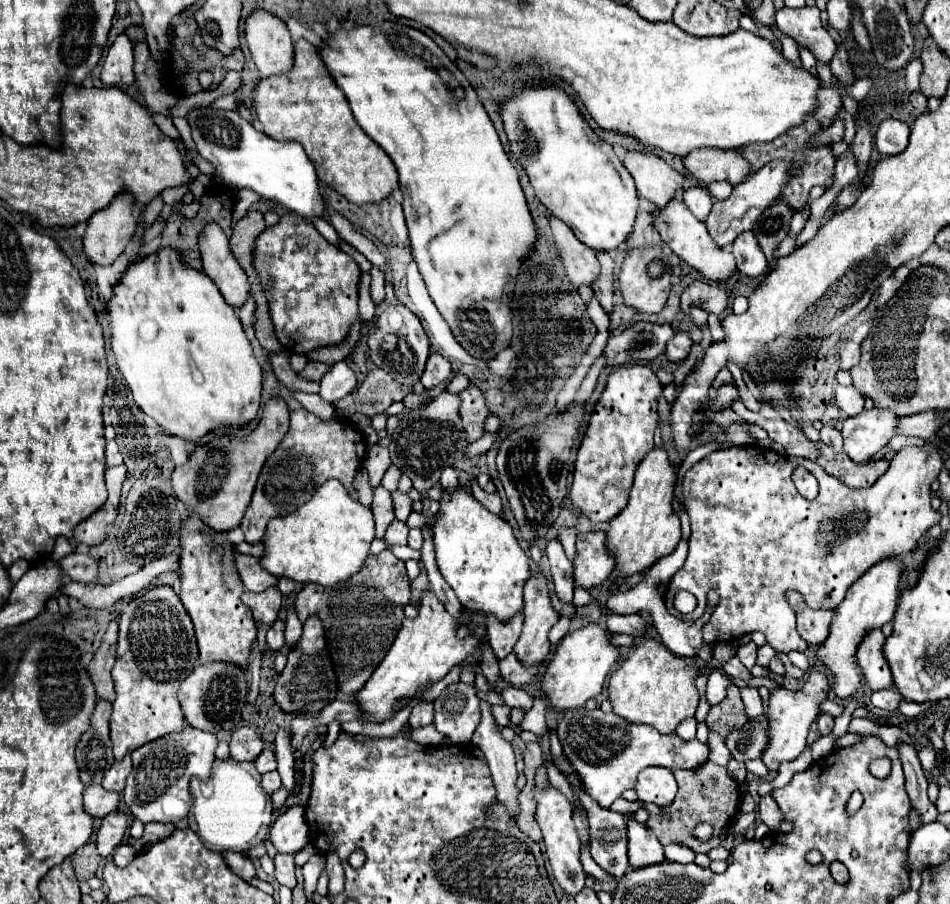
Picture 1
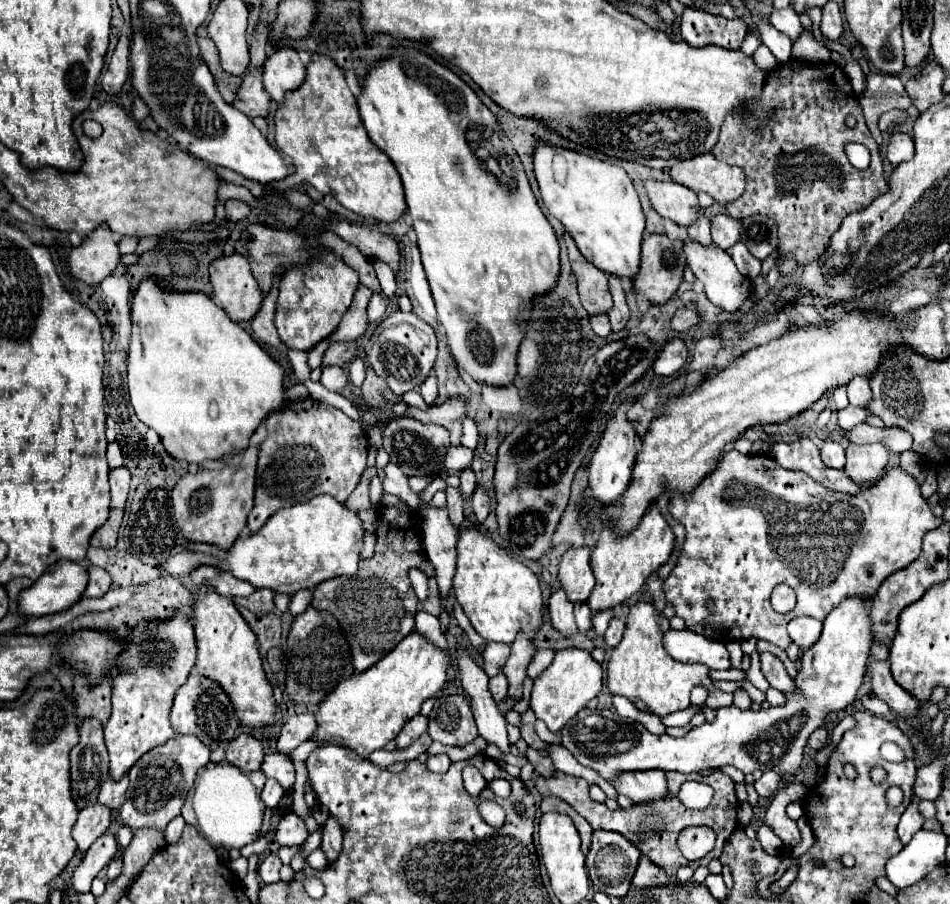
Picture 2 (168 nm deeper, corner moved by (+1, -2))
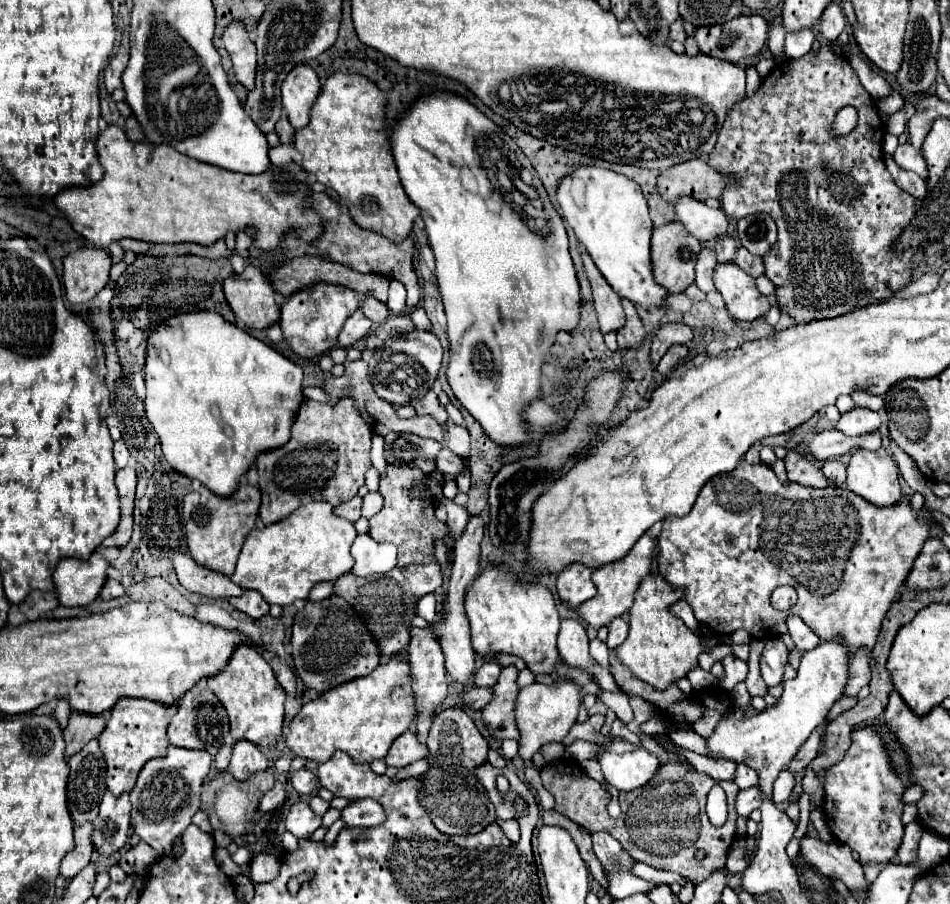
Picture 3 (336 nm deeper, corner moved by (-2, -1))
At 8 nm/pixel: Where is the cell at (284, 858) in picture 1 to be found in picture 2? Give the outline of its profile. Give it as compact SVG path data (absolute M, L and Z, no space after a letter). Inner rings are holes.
M268 854L258 866L258 876L262 878L264 884L274 884L280 880L280 874L278 874L280 868L282 868L282 860L278 858L278 854Z

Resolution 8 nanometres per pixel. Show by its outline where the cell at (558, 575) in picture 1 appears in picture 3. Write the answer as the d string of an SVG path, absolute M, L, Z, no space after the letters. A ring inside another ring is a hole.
M563 619L561 621L559 655L567 665L589 673L591 679L597 681L601 689L619 691L619 687L613 683L613 675L609 673L609 669L601 667L589 655L589 639L587 639L587 633L585 633L583 625L577 619Z

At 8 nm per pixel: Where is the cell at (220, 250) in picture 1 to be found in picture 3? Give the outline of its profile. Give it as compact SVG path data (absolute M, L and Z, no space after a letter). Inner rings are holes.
M253 265L241 275L231 275L223 283L225 297L235 317L253 329L267 329L279 323L281 309L267 277Z

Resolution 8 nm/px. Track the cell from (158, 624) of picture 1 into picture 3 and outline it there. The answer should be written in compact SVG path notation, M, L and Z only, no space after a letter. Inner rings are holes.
M119 699L111 709L105 731L99 735L99 747L107 763L107 789L113 795L131 793L135 787L137 775L141 767L155 757L163 757L167 753L167 725L175 715L175 707L163 707L145 699Z

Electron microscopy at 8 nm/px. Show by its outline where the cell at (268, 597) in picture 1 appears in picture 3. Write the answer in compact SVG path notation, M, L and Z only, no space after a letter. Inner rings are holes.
M243 591L241 597L229 597L229 603L237 611L243 611L253 619L259 619L269 613L269 603L257 591Z

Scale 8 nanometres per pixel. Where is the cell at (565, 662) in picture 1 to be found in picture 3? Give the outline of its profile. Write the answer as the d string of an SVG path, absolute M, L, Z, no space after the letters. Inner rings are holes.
M557 681L555 685L533 683L523 687L515 701L515 721L519 729L519 755L531 759L545 743L561 743L577 719L581 705L581 687L569 681Z

